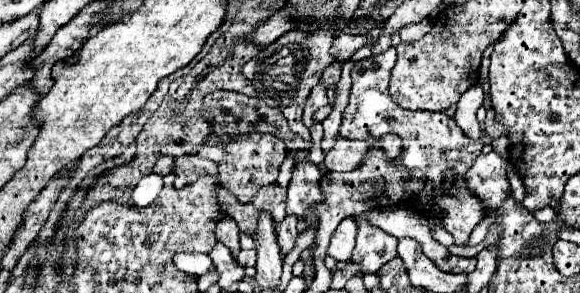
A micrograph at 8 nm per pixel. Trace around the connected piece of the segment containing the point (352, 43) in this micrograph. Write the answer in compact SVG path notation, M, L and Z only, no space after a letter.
M338 34L334 38L334 44L330 48L330 54L336 56L336 62L346 62L358 48L366 44L366 36L350 36L350 34Z

